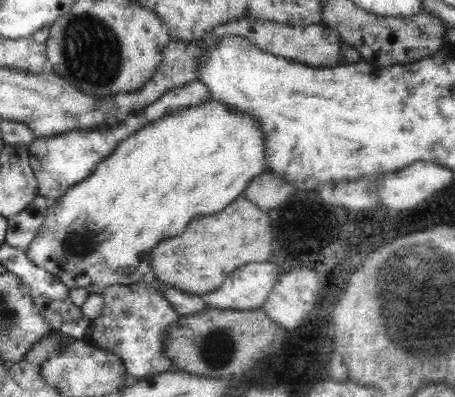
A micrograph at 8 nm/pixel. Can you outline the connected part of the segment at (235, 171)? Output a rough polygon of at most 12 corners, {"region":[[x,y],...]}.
{"region":[[211,97],[129,135],[26,249],[68,289],[138,283],[159,241],[267,171]]}

